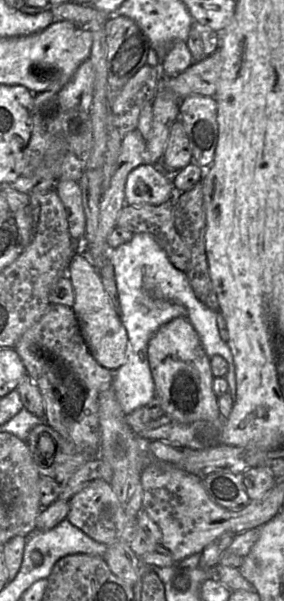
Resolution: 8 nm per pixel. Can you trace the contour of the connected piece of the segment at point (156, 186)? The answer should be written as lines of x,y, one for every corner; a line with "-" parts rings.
154,164
138,166
127,177
125,204
160,205
171,200
177,194
171,176
159,171

